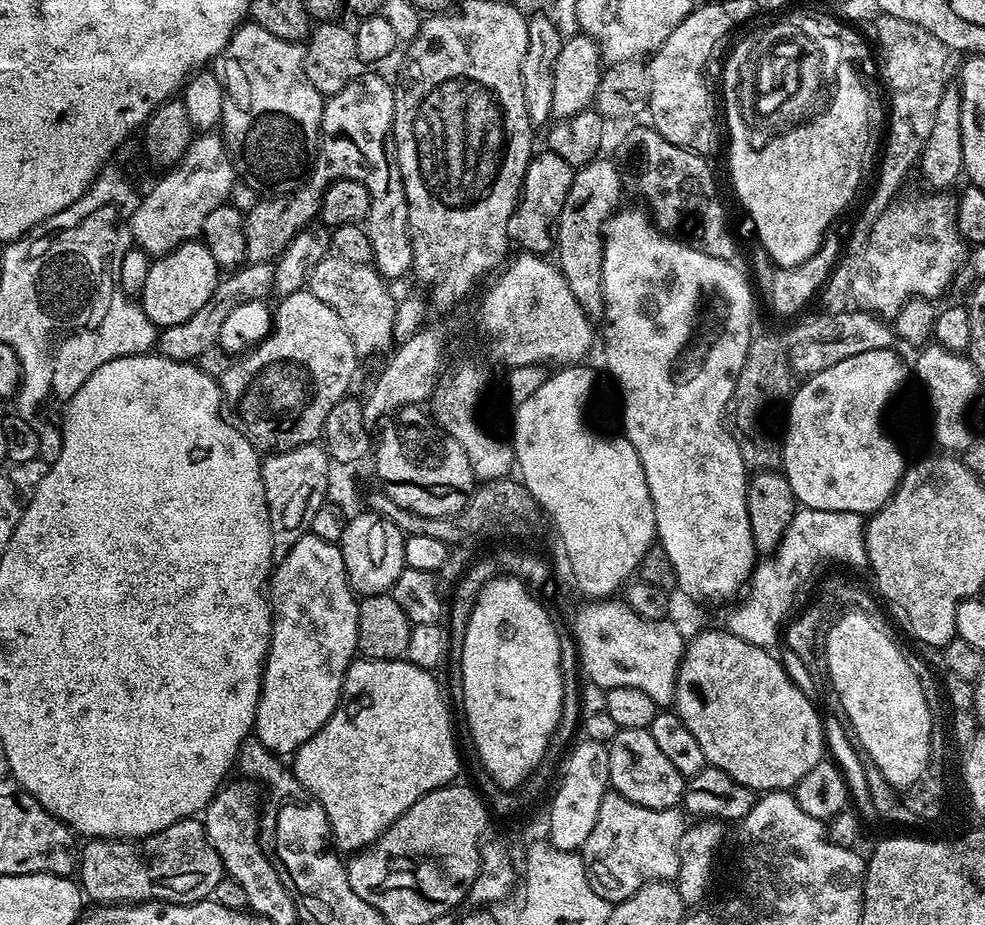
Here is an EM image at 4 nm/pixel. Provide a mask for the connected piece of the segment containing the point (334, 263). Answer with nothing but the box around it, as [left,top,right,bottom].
[307,254,397,357]

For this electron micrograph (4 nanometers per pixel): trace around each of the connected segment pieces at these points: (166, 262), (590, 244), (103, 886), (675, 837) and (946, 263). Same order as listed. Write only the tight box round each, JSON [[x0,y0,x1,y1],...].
[[142,239,222,330],[554,158,622,318],[78,819,226,905],[582,790,686,904],[851,194,966,318]]

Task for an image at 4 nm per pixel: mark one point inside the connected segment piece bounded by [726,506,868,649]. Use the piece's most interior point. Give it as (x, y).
(815, 538)

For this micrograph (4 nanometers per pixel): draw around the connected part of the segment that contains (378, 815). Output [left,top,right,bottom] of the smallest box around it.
[290,658,462,854]

